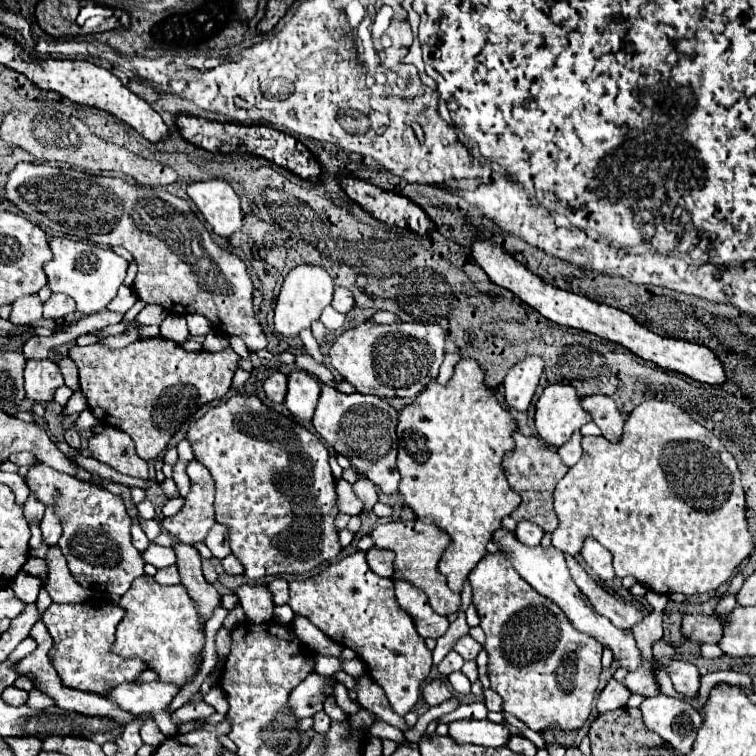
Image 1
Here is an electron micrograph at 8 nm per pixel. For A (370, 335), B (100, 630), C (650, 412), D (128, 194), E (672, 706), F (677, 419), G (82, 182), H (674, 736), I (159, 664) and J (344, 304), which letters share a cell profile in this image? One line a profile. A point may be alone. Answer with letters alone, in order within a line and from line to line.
A
B
C F
D G
E H
I
J

